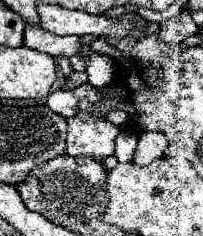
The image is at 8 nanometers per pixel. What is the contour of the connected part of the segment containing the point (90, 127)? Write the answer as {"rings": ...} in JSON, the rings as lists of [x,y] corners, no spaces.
{"rings":[[[71,117],[67,131],[67,149],[65,153],[71,157],[91,157],[95,161],[103,161],[113,155],[115,137],[121,133],[115,125],[107,121],[91,121],[85,123],[79,117]]]}

